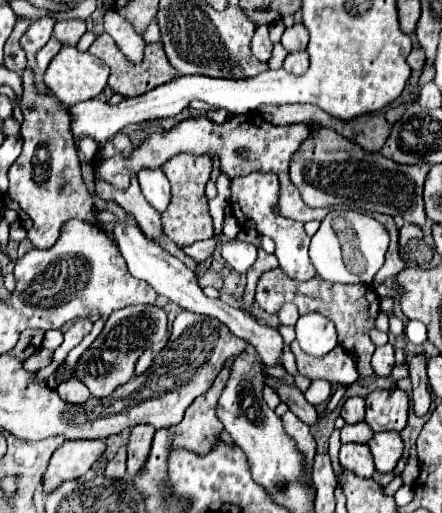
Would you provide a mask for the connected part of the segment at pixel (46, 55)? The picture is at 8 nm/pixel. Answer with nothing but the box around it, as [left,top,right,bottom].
[37,37,63,77]

